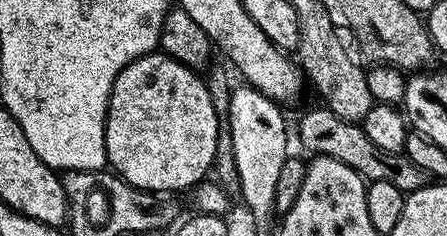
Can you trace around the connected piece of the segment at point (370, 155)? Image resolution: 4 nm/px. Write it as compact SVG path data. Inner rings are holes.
M325 107L313 109L302 115L299 121L299 139L302 145L311 151L310 154L339 159L360 174L366 182L392 183L406 195L421 190L431 183L429 173L417 167L404 153L383 152L381 148L370 143L362 126L354 122L340 121Z

